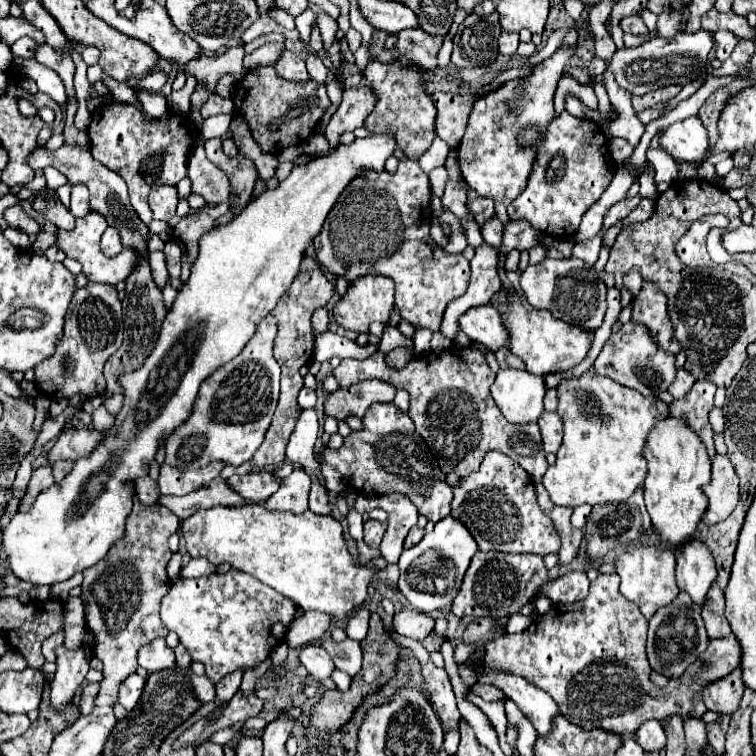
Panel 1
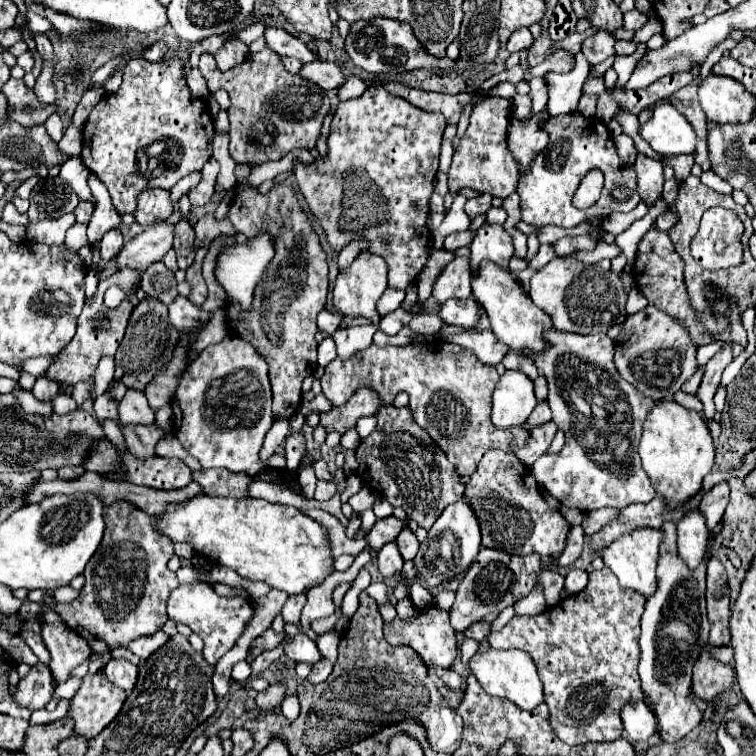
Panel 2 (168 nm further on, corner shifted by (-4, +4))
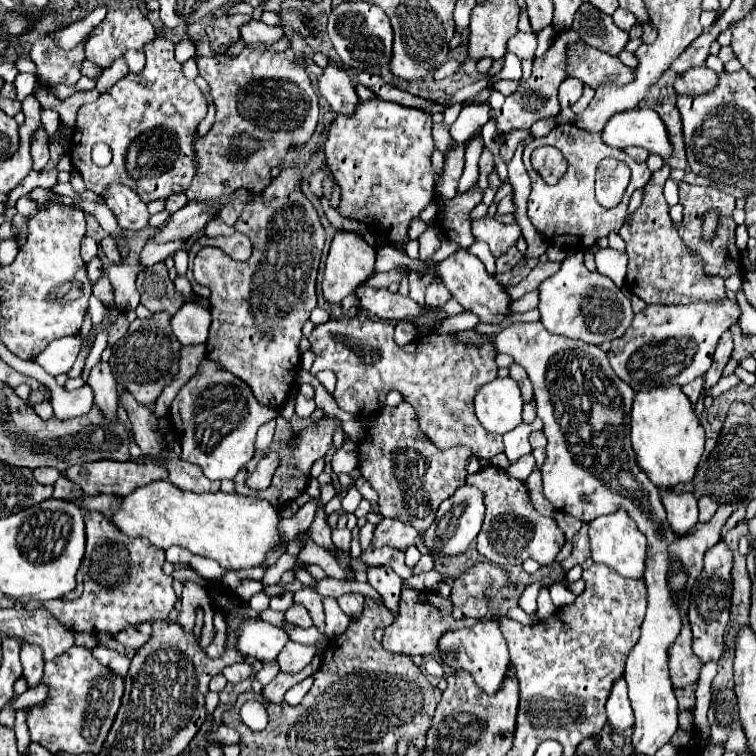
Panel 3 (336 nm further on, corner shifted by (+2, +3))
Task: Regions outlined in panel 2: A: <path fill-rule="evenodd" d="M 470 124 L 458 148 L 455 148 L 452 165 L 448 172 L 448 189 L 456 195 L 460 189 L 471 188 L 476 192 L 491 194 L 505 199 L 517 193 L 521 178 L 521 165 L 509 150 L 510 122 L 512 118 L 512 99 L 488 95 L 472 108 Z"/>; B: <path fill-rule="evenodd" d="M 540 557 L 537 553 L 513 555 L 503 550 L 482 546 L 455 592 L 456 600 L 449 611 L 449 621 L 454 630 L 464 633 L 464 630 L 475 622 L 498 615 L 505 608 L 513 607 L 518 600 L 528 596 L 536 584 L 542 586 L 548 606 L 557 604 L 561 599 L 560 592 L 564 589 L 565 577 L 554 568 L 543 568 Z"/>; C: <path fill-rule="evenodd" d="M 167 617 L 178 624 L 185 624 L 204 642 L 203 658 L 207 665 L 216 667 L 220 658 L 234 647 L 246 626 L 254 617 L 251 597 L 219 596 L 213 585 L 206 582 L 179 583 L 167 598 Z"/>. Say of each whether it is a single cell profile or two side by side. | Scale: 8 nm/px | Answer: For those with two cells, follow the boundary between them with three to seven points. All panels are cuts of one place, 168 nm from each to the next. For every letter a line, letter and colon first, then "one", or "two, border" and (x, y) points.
A: one
B: one
C: one

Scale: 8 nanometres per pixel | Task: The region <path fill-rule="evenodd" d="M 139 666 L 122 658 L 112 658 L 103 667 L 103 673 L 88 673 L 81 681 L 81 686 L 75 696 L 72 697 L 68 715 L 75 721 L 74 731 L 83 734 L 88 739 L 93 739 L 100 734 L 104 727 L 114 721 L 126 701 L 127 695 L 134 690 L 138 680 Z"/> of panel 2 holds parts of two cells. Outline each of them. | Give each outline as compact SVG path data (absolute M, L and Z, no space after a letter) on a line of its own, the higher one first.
M112 658L103 667L103 674L110 682L124 690L126 695L130 695L138 680L139 666L132 664L126 659Z
M88 673L81 684L72 697L67 714L75 721L73 730L76 733L93 739L114 721L127 695L103 673Z

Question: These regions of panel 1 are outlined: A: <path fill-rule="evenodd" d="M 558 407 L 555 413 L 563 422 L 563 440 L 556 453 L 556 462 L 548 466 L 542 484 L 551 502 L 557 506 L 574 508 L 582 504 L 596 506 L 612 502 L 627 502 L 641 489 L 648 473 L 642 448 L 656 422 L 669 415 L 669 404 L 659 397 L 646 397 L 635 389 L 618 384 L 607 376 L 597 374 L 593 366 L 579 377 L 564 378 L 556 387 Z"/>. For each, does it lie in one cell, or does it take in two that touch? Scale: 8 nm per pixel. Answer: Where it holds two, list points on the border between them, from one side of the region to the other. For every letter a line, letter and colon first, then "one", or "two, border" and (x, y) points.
A: one

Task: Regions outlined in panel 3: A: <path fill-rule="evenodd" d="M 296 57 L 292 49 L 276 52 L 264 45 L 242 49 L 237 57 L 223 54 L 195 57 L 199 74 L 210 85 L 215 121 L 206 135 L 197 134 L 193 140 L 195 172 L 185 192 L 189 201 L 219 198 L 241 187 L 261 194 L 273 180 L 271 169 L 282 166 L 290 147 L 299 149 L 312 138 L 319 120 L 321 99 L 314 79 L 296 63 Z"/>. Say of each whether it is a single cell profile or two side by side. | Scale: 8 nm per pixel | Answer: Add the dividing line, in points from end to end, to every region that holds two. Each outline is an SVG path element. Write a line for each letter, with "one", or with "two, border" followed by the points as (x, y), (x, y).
A: one

